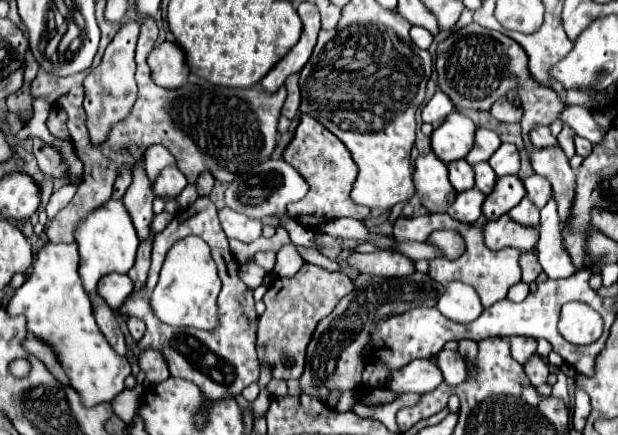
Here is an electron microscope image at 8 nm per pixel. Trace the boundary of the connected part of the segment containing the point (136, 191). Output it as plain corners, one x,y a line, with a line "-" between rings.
139,161
139,165
133,167
133,183
127,189
127,193
123,195
123,205
127,207
133,225
137,229
137,235
143,239
151,237
149,225
153,219
153,191
151,191
151,181
145,173
145,163

